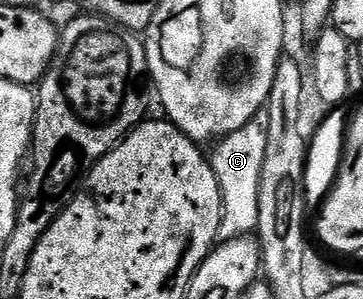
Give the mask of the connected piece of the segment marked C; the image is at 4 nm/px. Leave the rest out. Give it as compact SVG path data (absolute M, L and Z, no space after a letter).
M261 111L243 126L212 145L209 164L215 170L215 178L221 191L221 221L218 241L234 240L256 233L259 222L259 186L263 174L263 158L267 154L267 114Z

